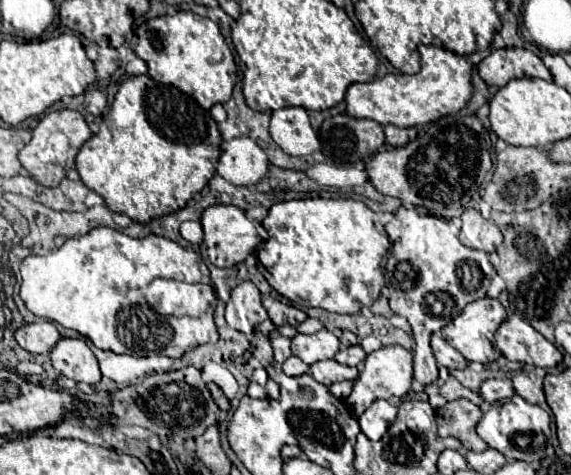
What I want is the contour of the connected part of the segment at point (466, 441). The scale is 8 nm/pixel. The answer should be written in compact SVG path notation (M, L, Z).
M456 399L436 410L440 437L456 437L468 451L484 451L488 445L476 435L476 425L482 417L480 407L468 399Z

